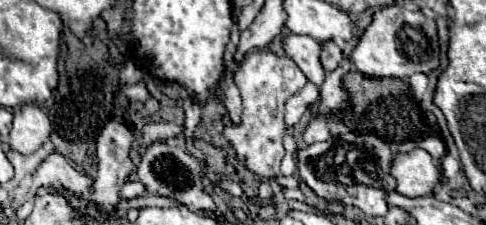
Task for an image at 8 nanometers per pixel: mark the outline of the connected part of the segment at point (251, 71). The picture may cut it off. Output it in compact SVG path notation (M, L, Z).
M258 51L242 61L234 81L242 95L242 117L238 125L232 123L224 127L224 137L234 147L238 159L250 171L258 173L260 177L272 179L276 177L280 161L284 157L284 103L296 91L300 91L308 79L292 59Z

